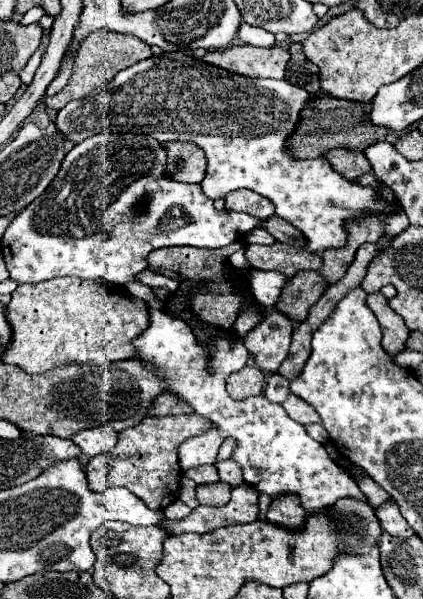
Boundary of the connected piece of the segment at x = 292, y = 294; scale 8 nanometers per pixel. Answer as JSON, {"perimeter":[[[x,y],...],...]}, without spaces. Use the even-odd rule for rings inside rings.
{"perimeter":[[[302,270],[292,276],[282,290],[282,296],[276,304],[276,310],[286,314],[290,320],[304,322],[308,310],[320,300],[324,290],[328,288],[328,280],[318,270]]]}

